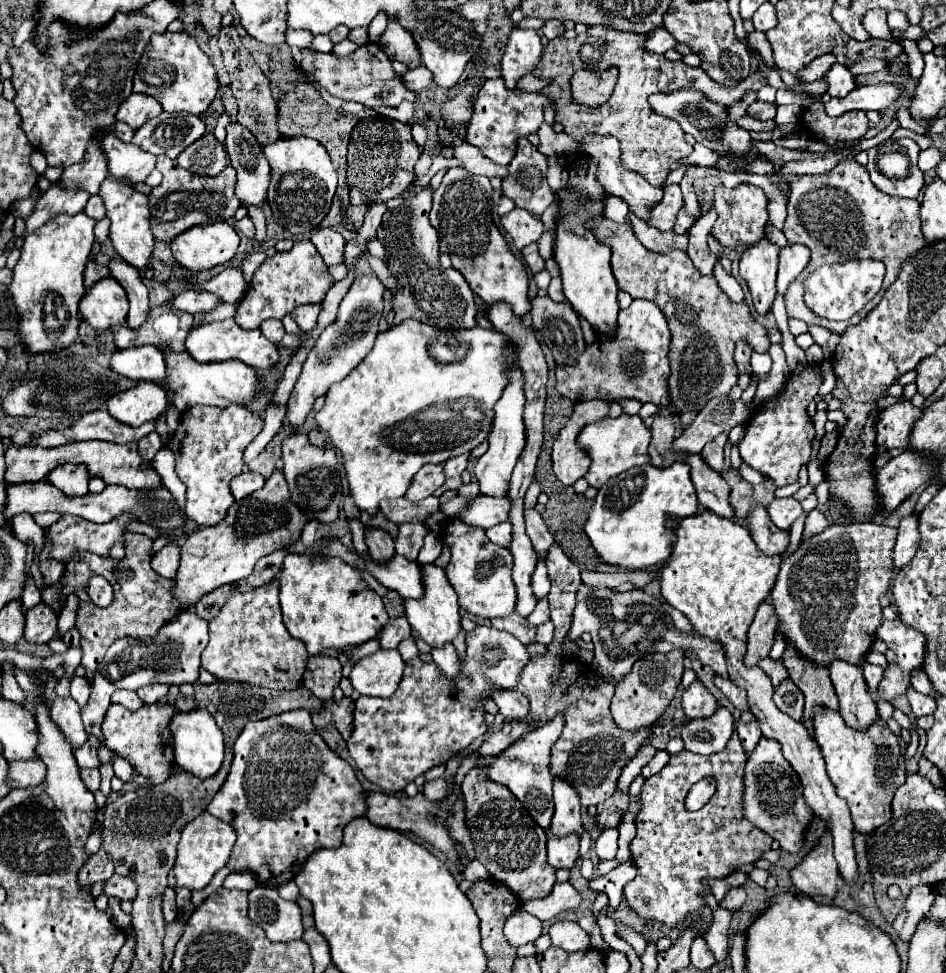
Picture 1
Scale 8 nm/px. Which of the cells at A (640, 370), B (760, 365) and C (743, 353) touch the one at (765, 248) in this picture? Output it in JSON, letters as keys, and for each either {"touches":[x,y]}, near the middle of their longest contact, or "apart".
{"A":"apart","B":"apart","C":"apart"}

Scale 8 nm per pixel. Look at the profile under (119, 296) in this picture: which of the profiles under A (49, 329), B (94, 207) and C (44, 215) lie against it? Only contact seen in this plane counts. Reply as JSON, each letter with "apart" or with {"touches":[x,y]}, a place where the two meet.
{"A":{"touches":[78,306]},"B":"apart","C":"apart"}

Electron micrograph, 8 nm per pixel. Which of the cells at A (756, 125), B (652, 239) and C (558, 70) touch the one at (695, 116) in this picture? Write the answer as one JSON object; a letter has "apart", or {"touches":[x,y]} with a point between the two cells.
{"A":{"touches":[741,127]},"B":"apart","C":{"touches":[675,91]}}

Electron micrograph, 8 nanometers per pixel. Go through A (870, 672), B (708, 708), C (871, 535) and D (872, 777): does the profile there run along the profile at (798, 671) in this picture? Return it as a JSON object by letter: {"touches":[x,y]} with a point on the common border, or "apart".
{"A":"apart","B":"apart","C":{"touches":[803,655]},"D":{"touches":[813,713]}}

